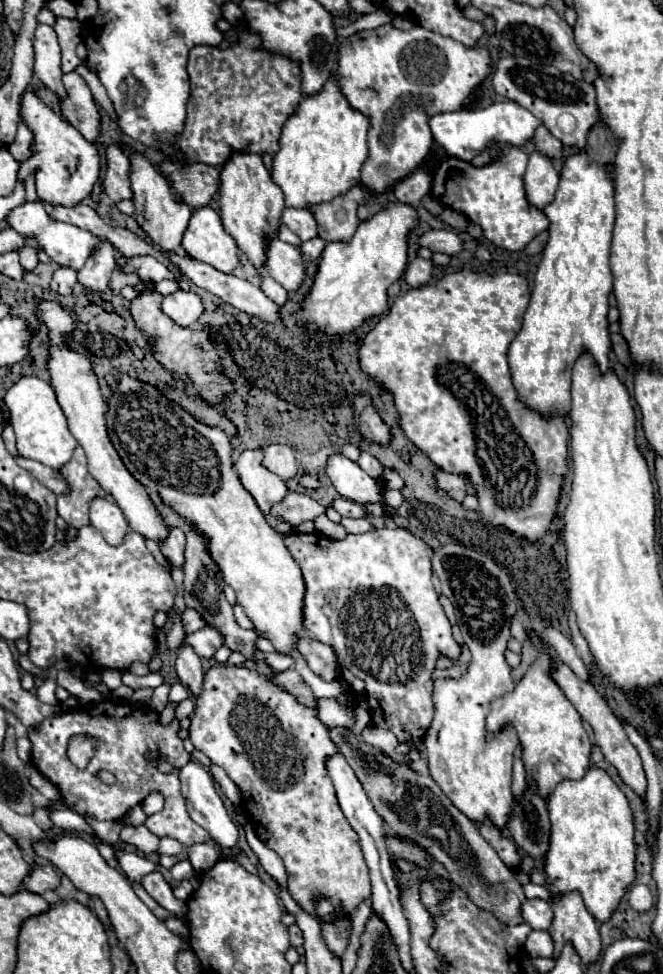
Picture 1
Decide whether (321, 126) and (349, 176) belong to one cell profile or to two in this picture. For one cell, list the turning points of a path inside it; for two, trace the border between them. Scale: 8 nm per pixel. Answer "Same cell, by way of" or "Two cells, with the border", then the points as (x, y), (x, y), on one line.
Same cell, by way of (339, 131)

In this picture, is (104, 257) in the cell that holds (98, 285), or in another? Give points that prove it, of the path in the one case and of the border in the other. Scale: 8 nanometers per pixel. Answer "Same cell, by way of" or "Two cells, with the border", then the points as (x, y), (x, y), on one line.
Same cell, by way of (103, 272)

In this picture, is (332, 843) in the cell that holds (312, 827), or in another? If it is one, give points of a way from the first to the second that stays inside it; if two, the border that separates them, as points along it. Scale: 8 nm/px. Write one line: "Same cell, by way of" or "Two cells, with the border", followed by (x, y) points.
Same cell, by way of (324, 841)

